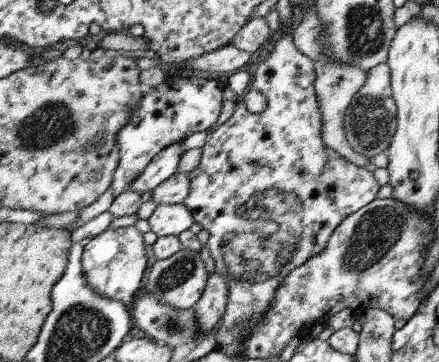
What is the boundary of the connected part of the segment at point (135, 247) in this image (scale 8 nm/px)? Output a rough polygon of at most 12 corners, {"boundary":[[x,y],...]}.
{"boundary":[[134,226],[84,246],[88,286],[130,310],[149,268]]}

